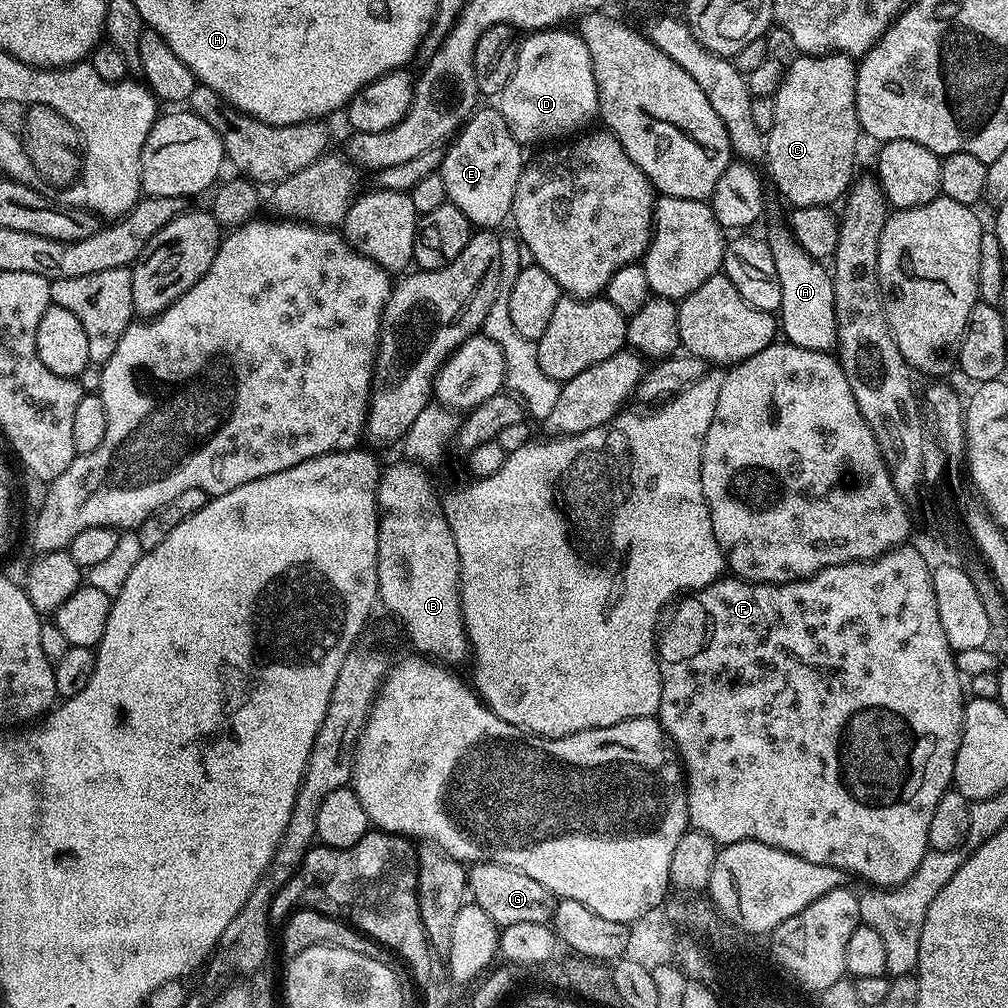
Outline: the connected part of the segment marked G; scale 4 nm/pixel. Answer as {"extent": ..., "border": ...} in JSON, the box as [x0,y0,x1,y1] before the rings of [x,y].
{"extent":[468,864,557,928],"border":[[[474,864],[468,868],[468,892],[471,903],[477,904],[500,928],[518,922],[549,923],[556,910],[557,897],[542,882],[534,882],[530,874],[501,864]]]}

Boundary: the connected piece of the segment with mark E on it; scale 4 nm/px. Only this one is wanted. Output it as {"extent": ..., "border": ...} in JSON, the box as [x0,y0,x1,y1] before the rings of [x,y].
{"extent":[438,107,526,229],"border":[[[477,107],[447,145],[438,169],[442,182],[446,182],[447,203],[462,210],[477,229],[499,229],[499,224],[512,214],[514,190],[526,163],[524,152],[510,134],[510,126],[506,126],[499,107]]]}

